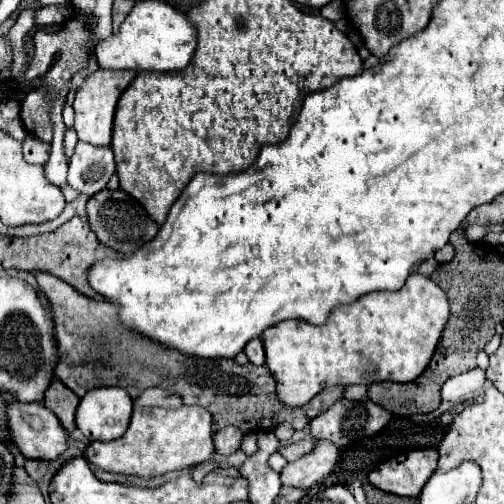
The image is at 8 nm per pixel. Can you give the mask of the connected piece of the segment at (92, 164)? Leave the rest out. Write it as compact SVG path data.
M78 142L74 156L70 158L68 184L80 194L94 196L104 190L114 174L114 154L110 148L98 148Z

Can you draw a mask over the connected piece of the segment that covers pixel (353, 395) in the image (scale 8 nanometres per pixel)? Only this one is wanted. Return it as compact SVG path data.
M364 384L348 386L346 392L344 392L344 398L348 398L348 400L362 400L362 398L366 398L366 394L368 394L368 386L364 386Z

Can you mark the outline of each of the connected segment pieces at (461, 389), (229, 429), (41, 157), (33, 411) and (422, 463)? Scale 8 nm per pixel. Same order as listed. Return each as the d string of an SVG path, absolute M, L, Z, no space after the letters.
M472 368L458 376L452 376L442 386L442 400L450 402L466 402L476 394L486 382L486 372L482 368Z
M226 426L222 430L218 430L214 434L214 446L216 446L216 452L218 454L232 454L240 448L240 442L242 442L244 434L236 428L236 426Z
M28 133L22 142L22 151L28 163L45 164L50 157L51 144L42 142Z
M12 402L8 406L8 426L12 432L14 444L20 448L20 452L28 460L56 460L68 450L68 440L66 440L66 430L60 426L58 418L44 406L44 404L20 404Z
M434 448L410 450L380 464L368 474L368 480L372 486L384 492L416 498L428 482L428 478L434 474L436 466L438 452Z

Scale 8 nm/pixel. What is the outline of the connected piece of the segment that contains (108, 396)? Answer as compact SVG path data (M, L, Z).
M94 388L76 410L76 426L88 440L110 442L120 438L132 416L132 398L122 388Z

